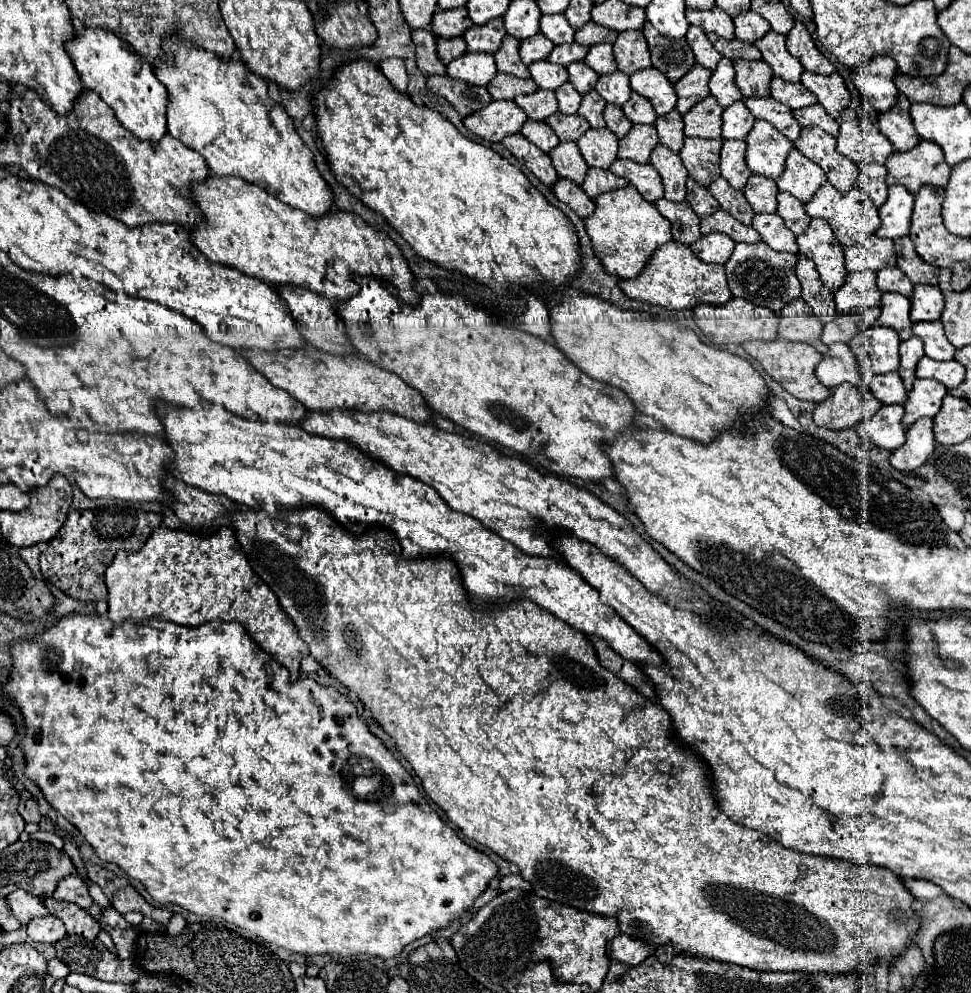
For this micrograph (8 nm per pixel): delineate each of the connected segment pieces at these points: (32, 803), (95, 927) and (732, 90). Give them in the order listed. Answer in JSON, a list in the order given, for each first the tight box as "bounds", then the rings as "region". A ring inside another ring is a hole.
[{"bounds":[18,799,40,823],"region":[[[26,799],[18,807],[20,815],[24,817],[26,823],[38,823],[40,821],[40,811],[38,811],[38,801],[36,799]]]},{"bounds":[46,897,100,939],"region":[[[48,897],[46,901],[46,907],[52,915],[56,915],[58,919],[64,921],[66,925],[66,931],[68,933],[74,933],[74,935],[80,935],[84,939],[96,939],[98,931],[100,931],[100,925],[98,921],[82,907],[76,907],[76,903],[66,903],[66,901],[56,901],[52,897]]]},{"bounds":[710,59,742,109],"region":[[[722,59],[718,63],[718,67],[714,69],[712,77],[710,77],[710,93],[718,99],[718,103],[726,109],[730,107],[734,101],[742,99],[736,83],[734,83],[734,63],[730,59]]]}]

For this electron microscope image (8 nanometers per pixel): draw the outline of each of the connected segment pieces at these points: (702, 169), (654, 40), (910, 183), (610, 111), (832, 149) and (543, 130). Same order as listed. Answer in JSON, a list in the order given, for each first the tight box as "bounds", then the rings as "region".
[{"bounds":[680,137,722,187],"region":[[[696,137],[684,139],[684,149],[680,151],[680,157],[690,177],[698,185],[708,187],[712,181],[720,177],[718,167],[720,149],[722,149],[720,139],[696,139]]]},{"bounds":[644,23,694,83],"region":[[[644,23],[644,37],[648,41],[648,49],[652,55],[652,65],[660,69],[670,83],[676,83],[692,69],[694,53],[688,47],[686,39],[668,39],[662,37],[650,23]]]},{"bounds":[886,141,950,193],"region":[[[920,141],[910,151],[894,151],[886,161],[888,185],[904,185],[910,193],[916,193],[922,185],[944,187],[948,185],[950,165],[940,153],[940,145],[934,141]]]},{"bounds":[604,105,632,139],"region":[[[606,105],[606,109],[604,109],[604,119],[606,119],[606,127],[608,127],[618,139],[626,137],[626,133],[628,133],[630,127],[632,127],[632,123],[628,121],[628,117],[624,117],[622,107],[618,107],[618,105]]]},{"bounds":[794,127,858,193],"region":[[[804,127],[798,141],[794,141],[796,149],[820,165],[828,177],[828,183],[834,185],[840,193],[848,193],[856,185],[858,167],[848,157],[840,155],[836,149],[836,139],[818,127]]]},{"bounds":[522,119,560,153],"region":[[[528,119],[524,123],[524,127],[522,127],[522,135],[530,143],[534,143],[538,149],[542,149],[544,153],[550,153],[560,143],[560,139],[552,131],[552,127],[548,127],[548,123],[544,123],[544,121],[532,121],[532,119]]]}]

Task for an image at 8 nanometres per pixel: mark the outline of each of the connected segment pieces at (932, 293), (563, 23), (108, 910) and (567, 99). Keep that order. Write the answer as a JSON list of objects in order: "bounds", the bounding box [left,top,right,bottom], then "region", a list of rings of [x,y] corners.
[{"bounds":[910,285,944,321],"region":[[[914,285],[914,297],[912,297],[912,309],[910,317],[912,321],[936,321],[942,315],[944,307],[944,295],[938,285]]]},{"bounds":[540,15,574,43],"region":[[[542,15],[540,31],[554,43],[574,43],[574,29],[568,25],[564,15]]]},{"bounds":[100,905,128,929],"region":[[[110,905],[102,909],[102,913],[100,913],[100,925],[102,925],[102,929],[104,927],[120,927],[120,929],[128,927],[128,923],[124,921],[124,917],[120,913],[116,913],[116,909],[110,907]]]},{"bounds":[556,81,582,115],"region":[[[568,81],[556,89],[556,97],[558,97],[558,109],[564,115],[574,115],[580,107],[580,101],[582,101],[580,93]]]}]

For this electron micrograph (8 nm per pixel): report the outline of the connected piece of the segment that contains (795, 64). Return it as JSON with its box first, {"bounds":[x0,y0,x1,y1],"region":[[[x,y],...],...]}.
{"bounds":[754,31,804,83],"region":[[[774,31],[766,33],[762,39],[758,39],[754,43],[764,61],[772,67],[774,75],[788,81],[788,83],[798,83],[800,75],[804,73],[804,67],[800,65],[800,61],[796,57],[792,57],[784,45],[784,35],[778,35]]]}

